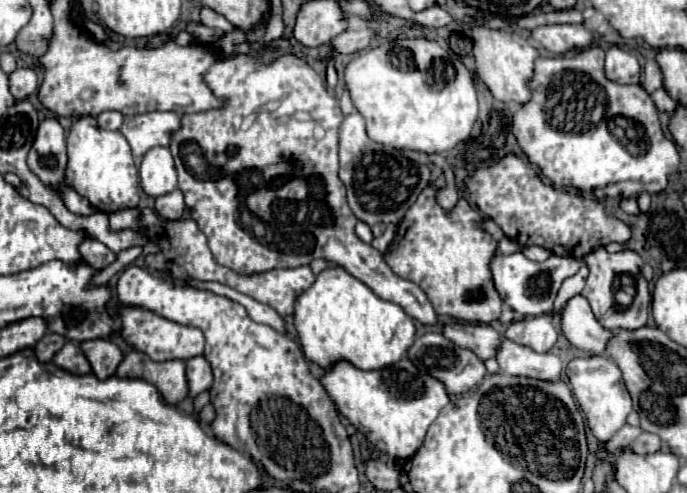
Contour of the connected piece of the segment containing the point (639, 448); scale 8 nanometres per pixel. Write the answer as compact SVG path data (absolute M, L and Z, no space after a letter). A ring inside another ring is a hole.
M642 432L636 442L632 444L630 448L632 452L636 454L652 454L652 452L658 452L660 450L660 438L656 434L650 434L650 432Z

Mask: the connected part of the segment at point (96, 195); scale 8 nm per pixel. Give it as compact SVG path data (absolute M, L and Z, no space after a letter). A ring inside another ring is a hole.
M78 116L66 138L68 144L68 166L64 182L72 186L78 194L90 200L90 204L106 214L136 208L140 190L138 190L138 170L130 154L130 146L120 132L102 130L96 124L94 116Z

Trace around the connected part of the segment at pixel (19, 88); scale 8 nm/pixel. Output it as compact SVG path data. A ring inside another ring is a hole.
M18 68L10 74L10 92L16 100L28 98L32 92L38 90L38 76L30 68Z

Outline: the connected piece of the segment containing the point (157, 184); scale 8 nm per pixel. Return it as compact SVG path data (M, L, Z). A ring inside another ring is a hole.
M156 146L150 148L140 164L142 188L148 196L162 196L176 188L176 168L170 154L170 148Z

